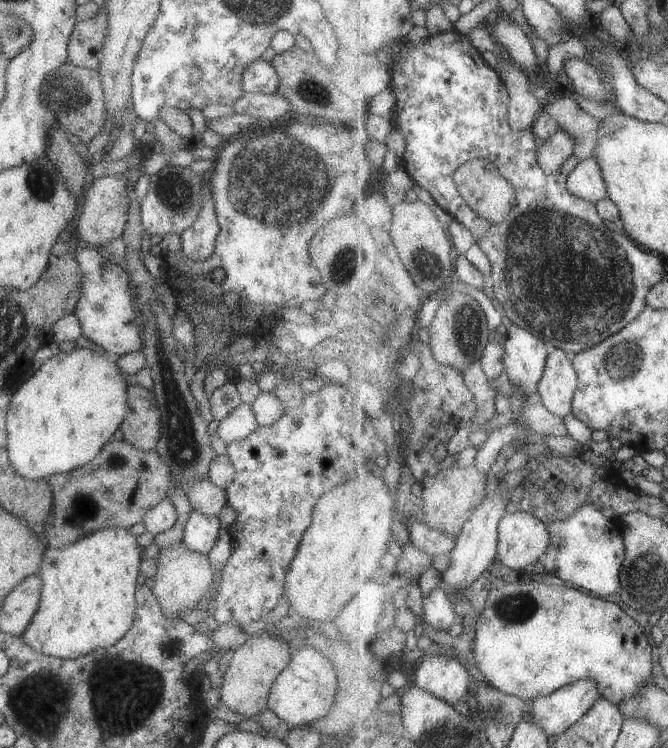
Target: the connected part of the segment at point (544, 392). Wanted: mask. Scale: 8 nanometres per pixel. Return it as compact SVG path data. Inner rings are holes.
M554 348L549 353L544 375L539 383L538 399L547 410L562 418L572 412L577 387L578 372L573 356L563 349Z

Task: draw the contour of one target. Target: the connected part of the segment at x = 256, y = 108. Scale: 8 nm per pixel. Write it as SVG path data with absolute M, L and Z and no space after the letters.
M243 93L232 105L235 113L245 113L255 118L275 120L285 117L290 110L289 101L277 93Z

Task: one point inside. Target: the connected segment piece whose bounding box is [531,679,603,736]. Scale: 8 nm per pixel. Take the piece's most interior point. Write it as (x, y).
(557, 712)

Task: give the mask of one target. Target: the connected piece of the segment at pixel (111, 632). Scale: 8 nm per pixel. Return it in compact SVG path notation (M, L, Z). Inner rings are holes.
M121 527L87 533L62 549L47 546L37 573L42 582L38 607L20 634L20 639L34 651L58 659L74 659L118 641L131 628L134 619L134 590L137 586L135 578L141 558L142 549L135 543L135 537Z

